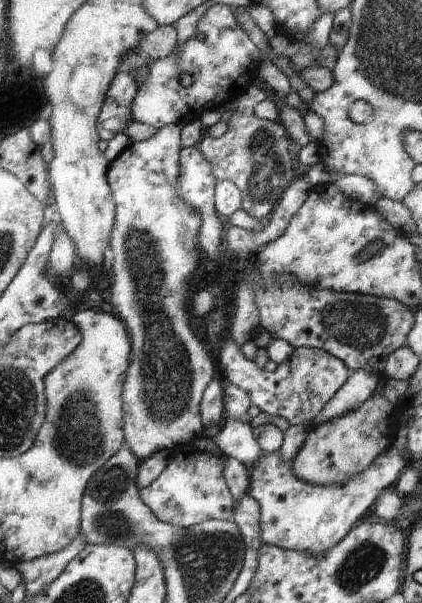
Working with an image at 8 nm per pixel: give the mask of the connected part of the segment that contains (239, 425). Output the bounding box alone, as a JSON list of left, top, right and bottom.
[212,417,262,469]

